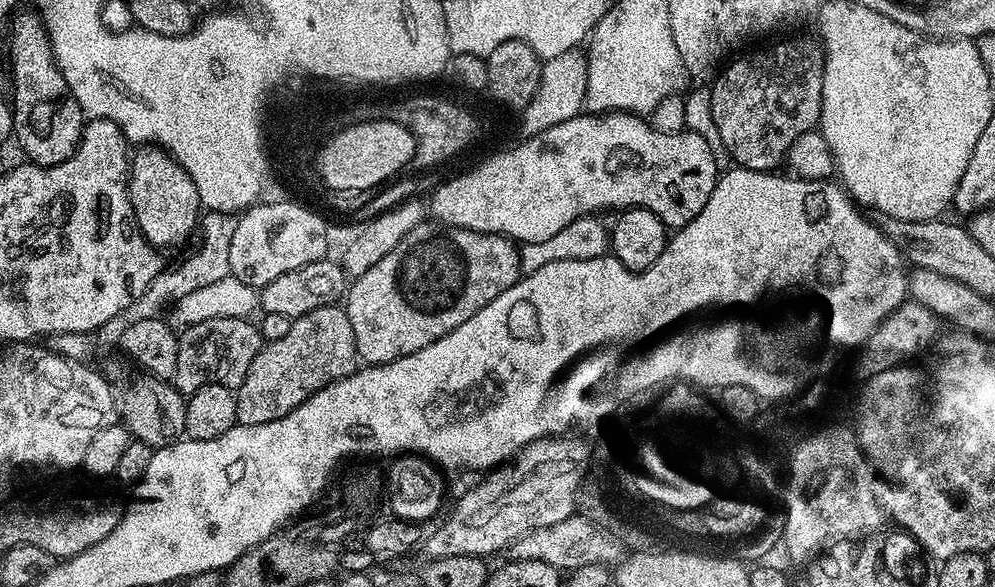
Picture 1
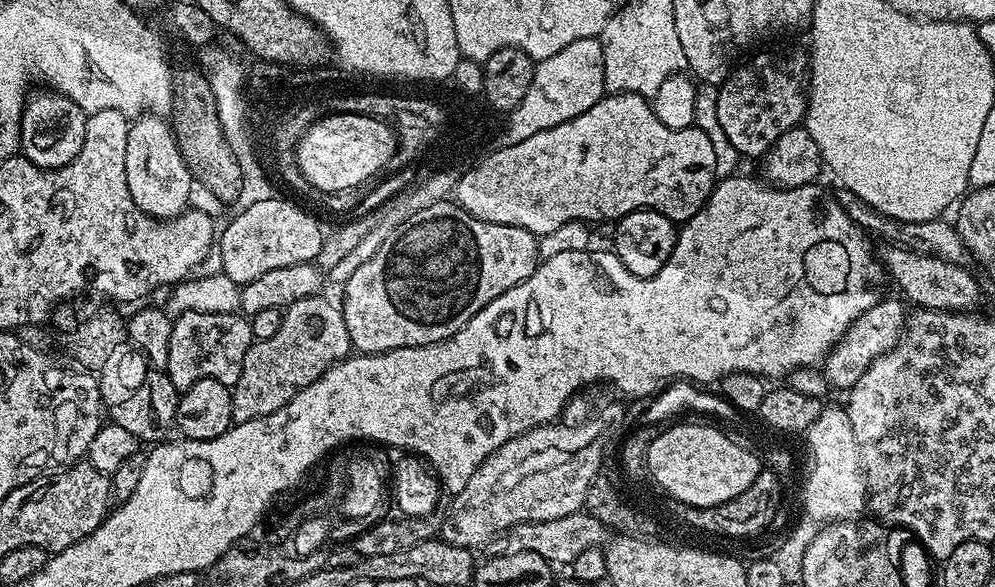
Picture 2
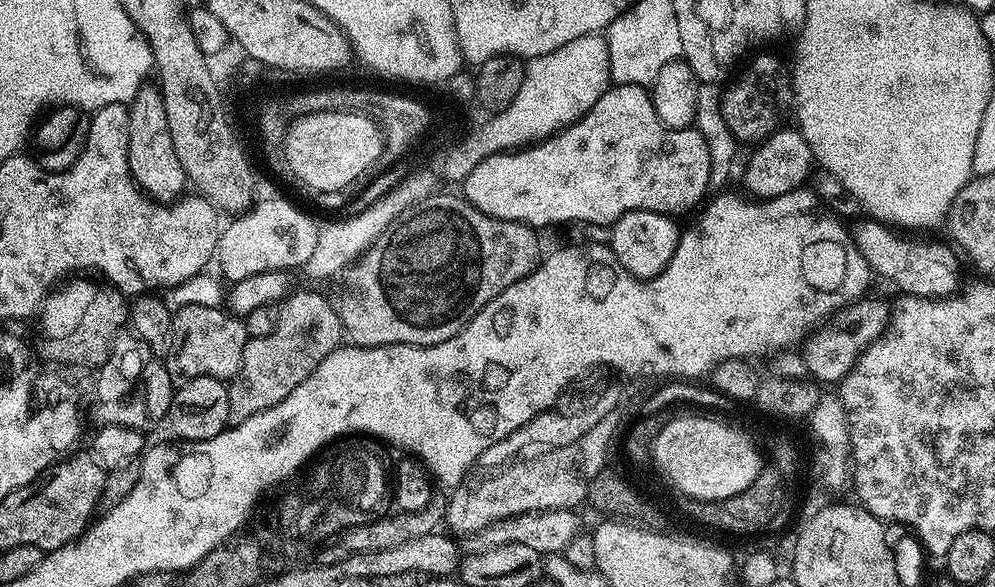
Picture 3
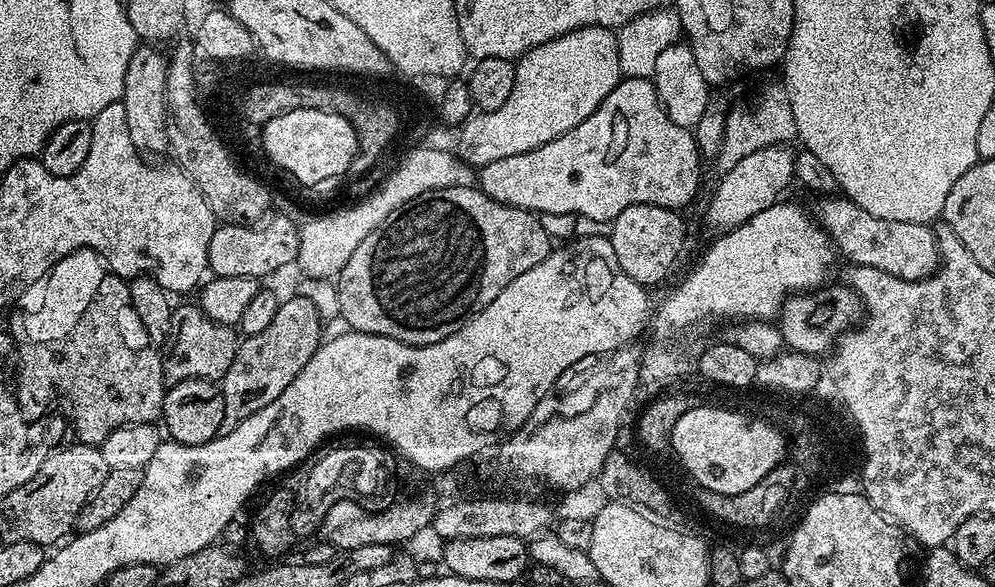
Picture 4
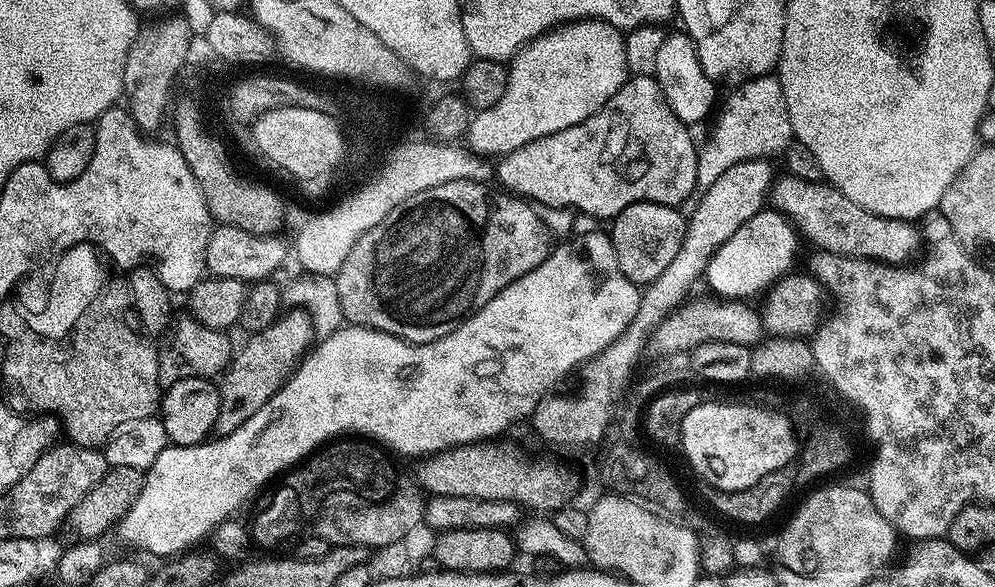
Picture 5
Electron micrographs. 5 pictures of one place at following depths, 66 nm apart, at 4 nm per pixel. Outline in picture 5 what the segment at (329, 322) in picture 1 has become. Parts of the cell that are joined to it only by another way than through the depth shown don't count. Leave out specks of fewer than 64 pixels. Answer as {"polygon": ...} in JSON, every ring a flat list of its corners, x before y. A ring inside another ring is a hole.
{"polygon":[[291,309,288,312,277,317,275,323,266,330,253,333,242,350,235,353,221,377,218,384,219,416,213,428,216,436,233,433,246,419,253,417,280,388,295,361,309,349,314,333,308,313,303,309]]}

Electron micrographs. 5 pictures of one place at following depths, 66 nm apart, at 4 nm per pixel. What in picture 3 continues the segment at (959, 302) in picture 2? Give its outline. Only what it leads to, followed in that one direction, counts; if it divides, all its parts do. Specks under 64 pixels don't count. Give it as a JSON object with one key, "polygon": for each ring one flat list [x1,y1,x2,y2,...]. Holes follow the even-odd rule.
{"polygon":[[860,218,855,223,856,229,851,229,850,238,879,279,881,276,897,284,899,291,906,296,943,298,957,291,961,257,951,247,948,249,936,240,911,240,908,237,911,235,901,234,895,227,871,218]]}

